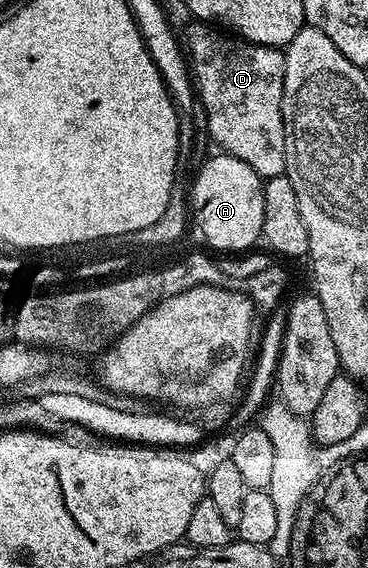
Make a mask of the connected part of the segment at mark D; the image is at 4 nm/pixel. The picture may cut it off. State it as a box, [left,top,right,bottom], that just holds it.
[186,24,286,179]

